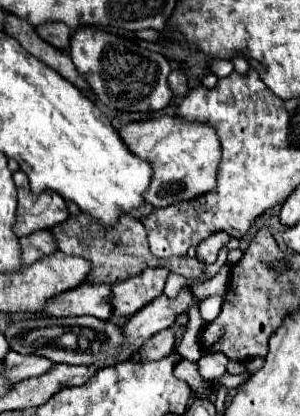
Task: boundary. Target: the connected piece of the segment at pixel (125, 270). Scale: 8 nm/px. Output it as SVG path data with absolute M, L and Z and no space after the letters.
M81 213L79 217L69 217L65 223L59 223L57 227L51 229L55 235L55 241L59 245L59 251L69 253L69 255L79 255L83 259L89 259L93 269L89 275L91 283L119 283L125 281L133 275L139 275L147 267L165 267L169 271L177 271L185 279L199 279L205 273L207 263L201 259L159 259L153 257L149 251L149 241L147 241L147 231L143 223L131 215L121 219L119 227L113 227L113 231L105 231L101 223L95 219L89 219L89 215Z

